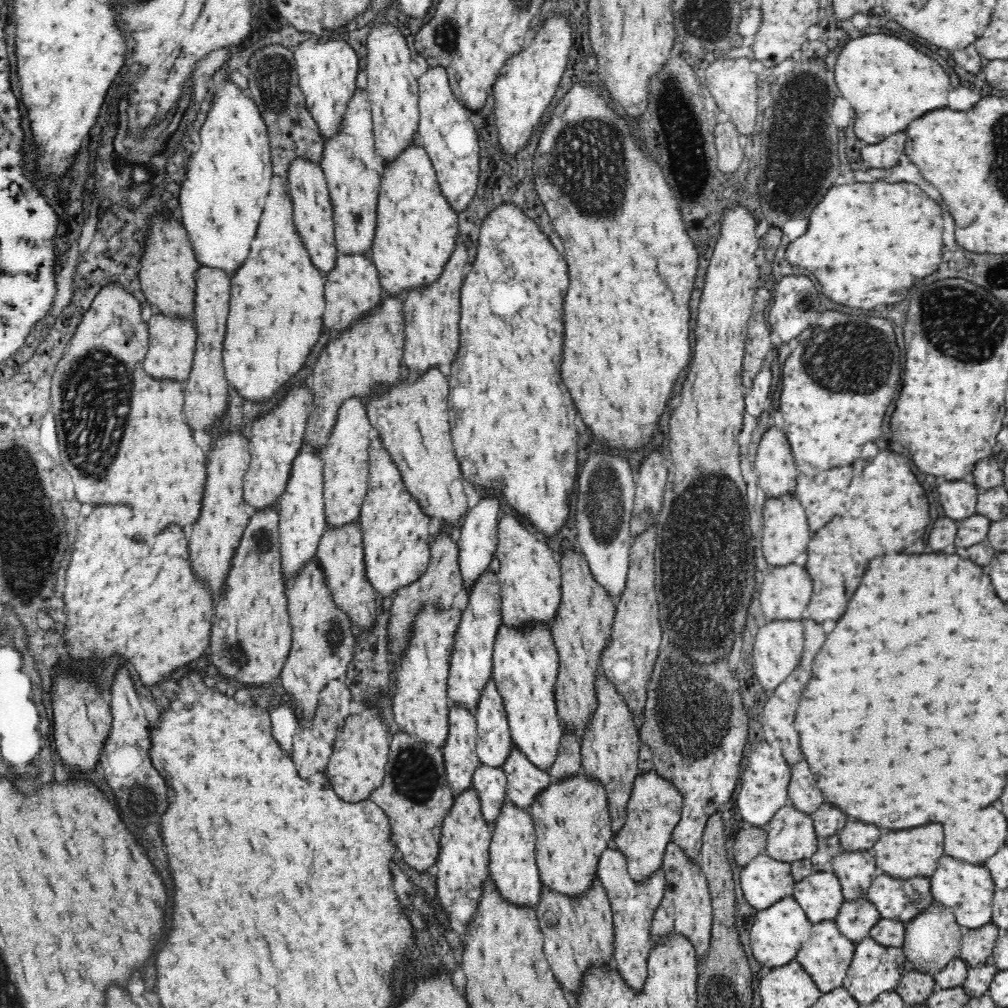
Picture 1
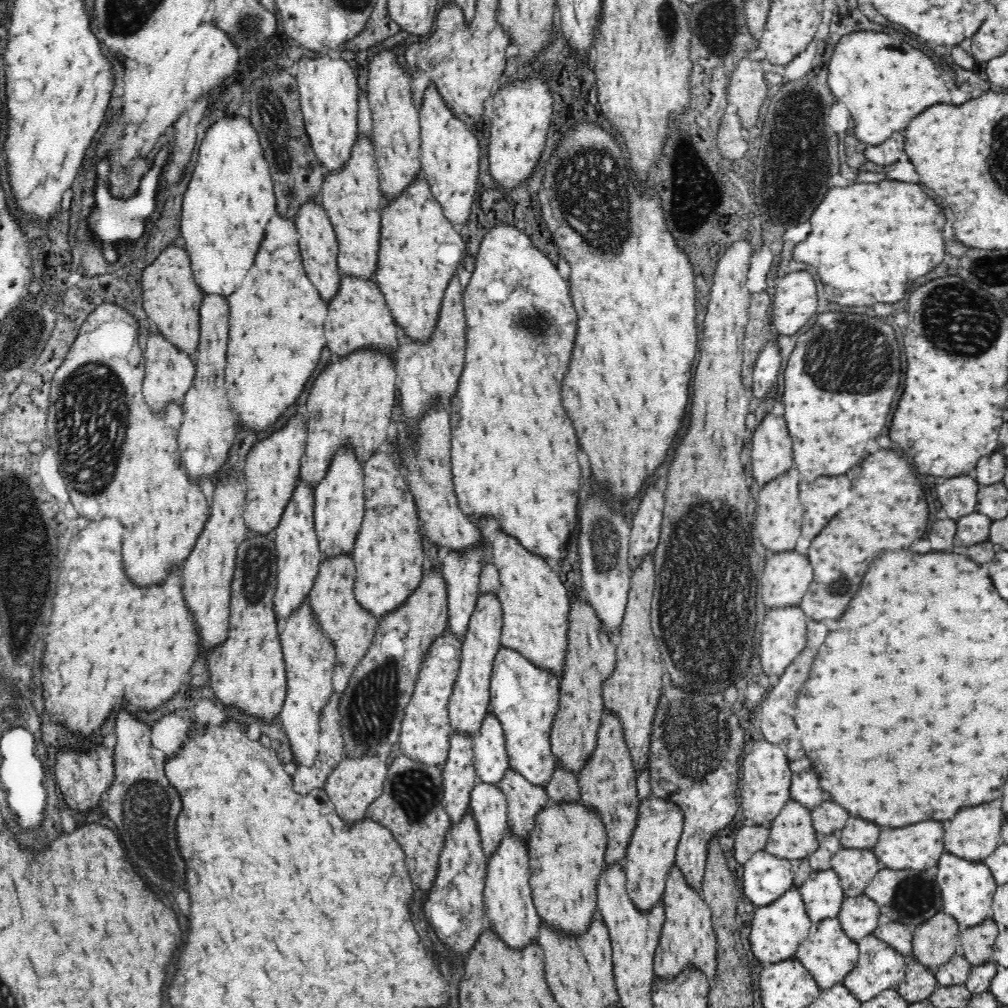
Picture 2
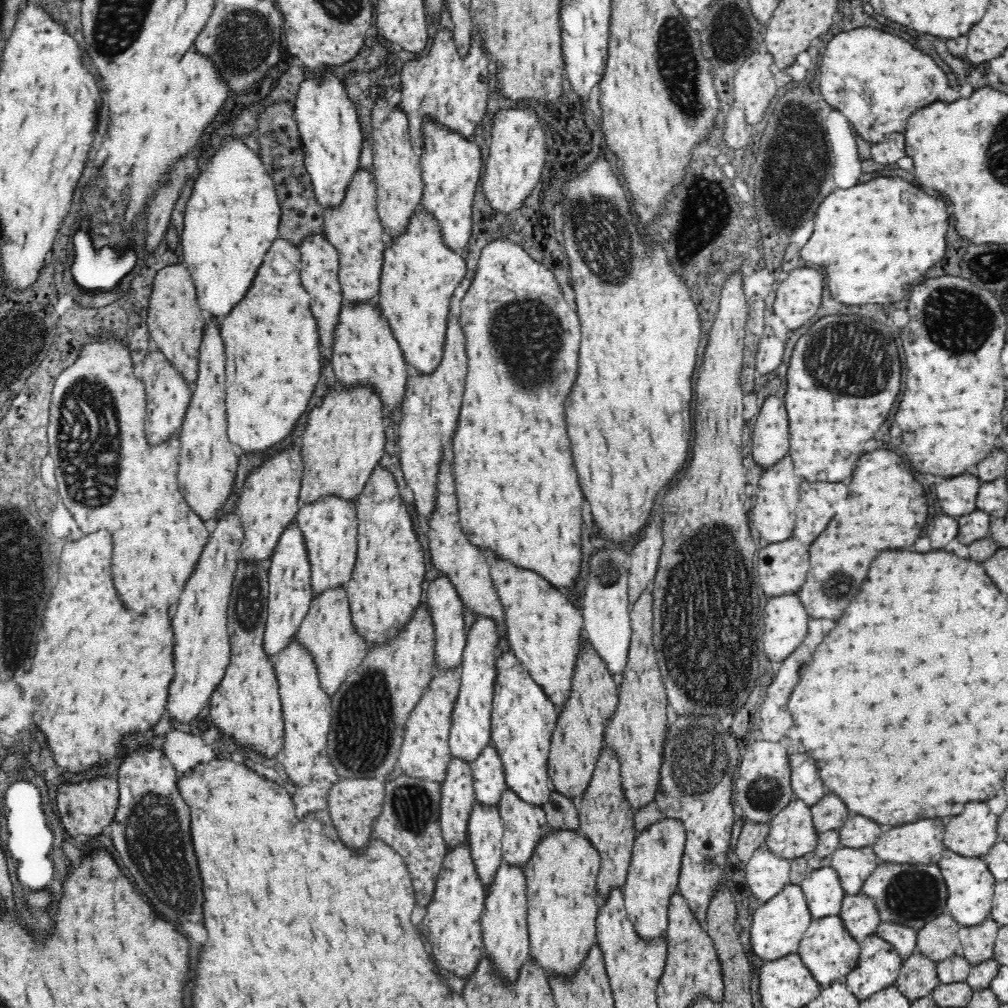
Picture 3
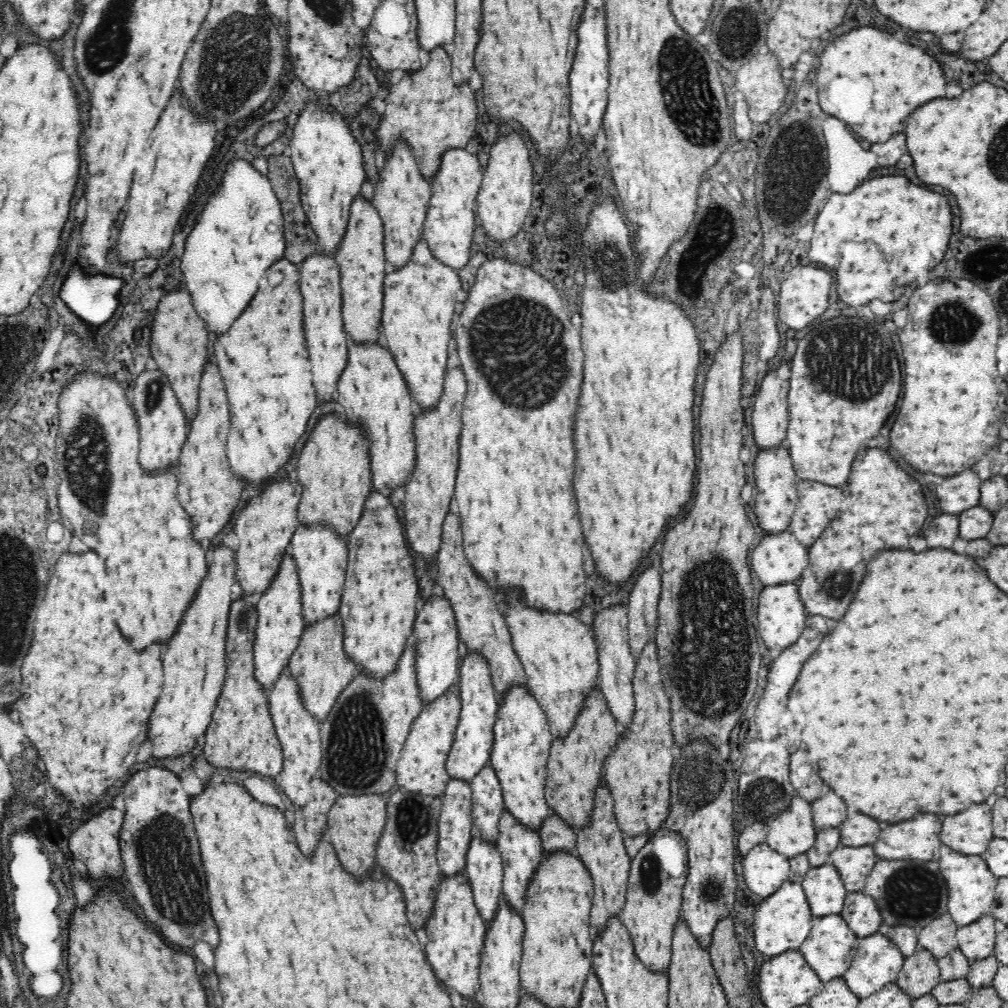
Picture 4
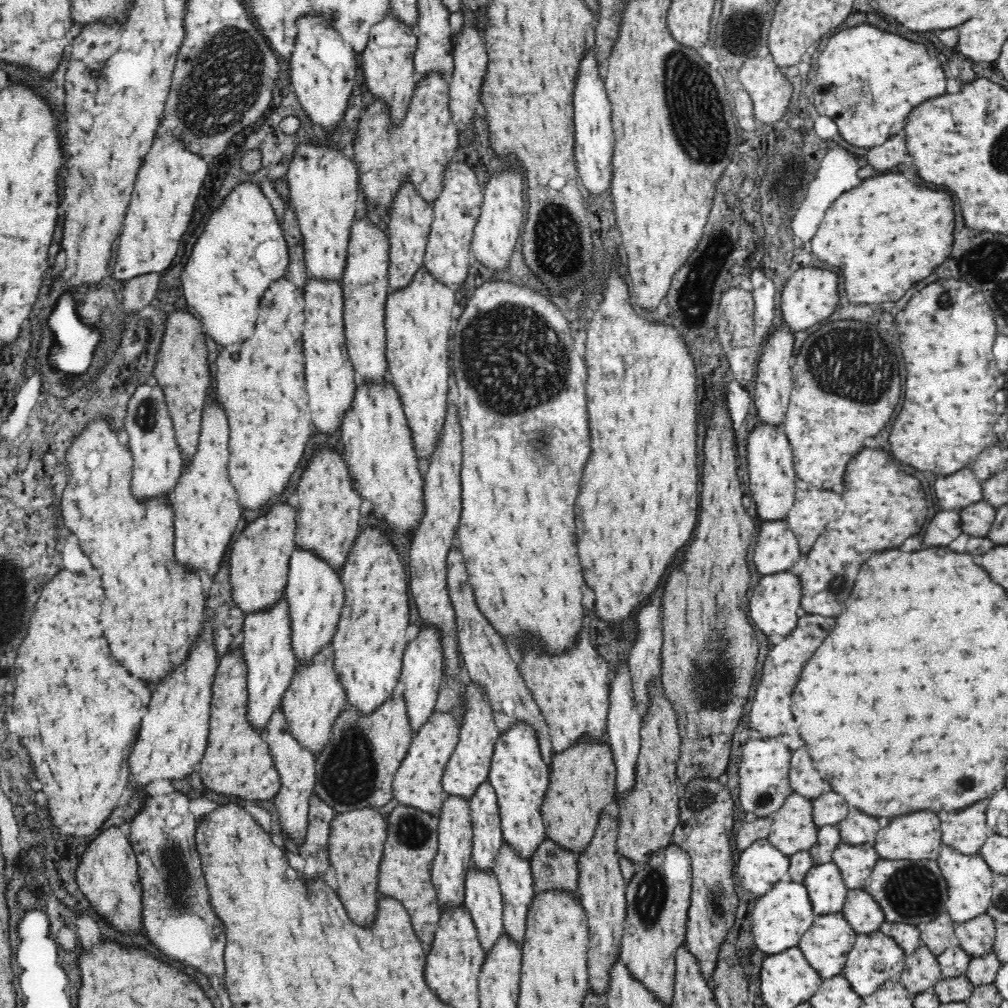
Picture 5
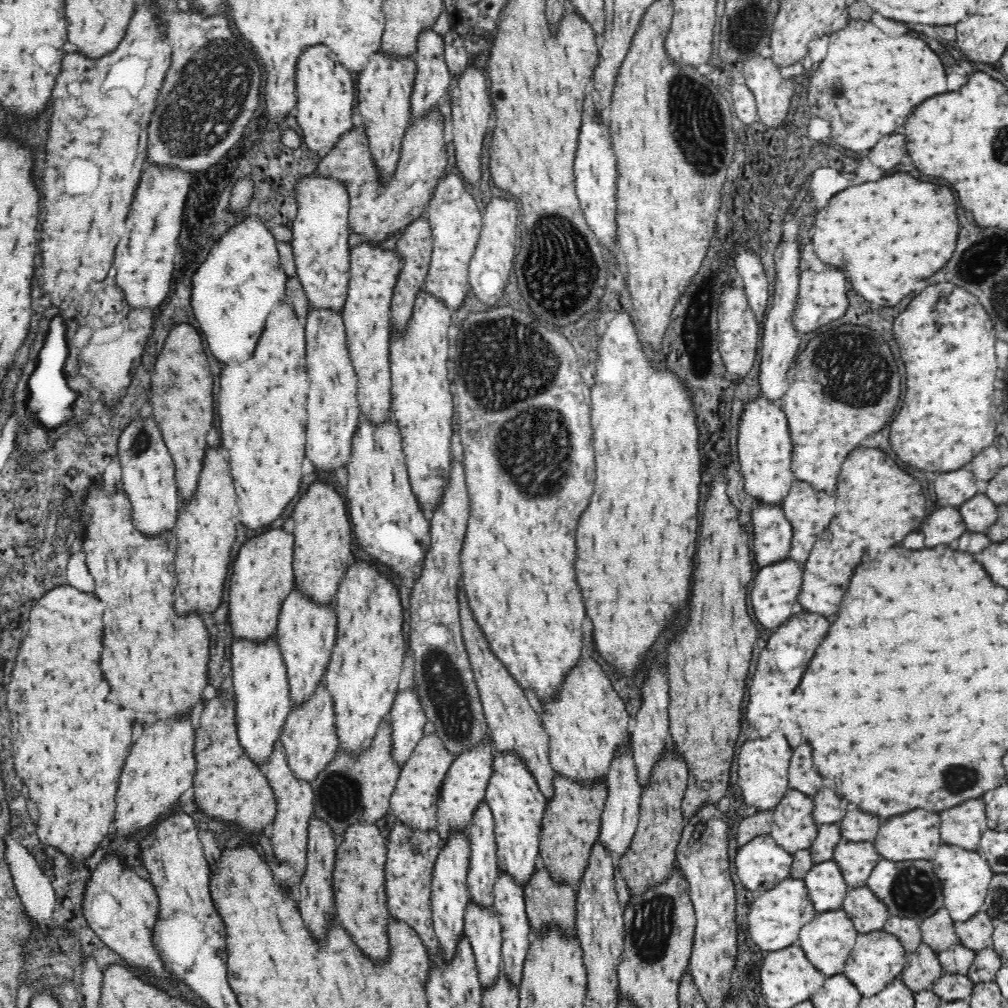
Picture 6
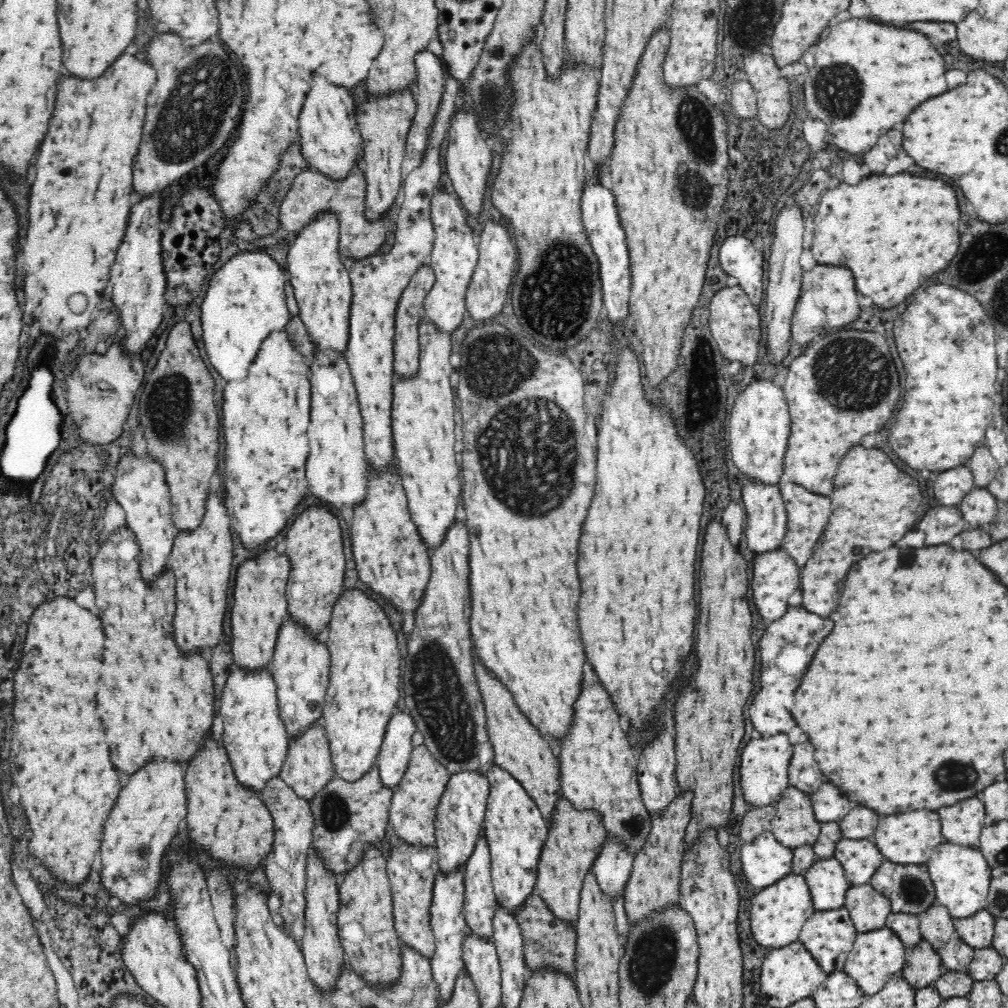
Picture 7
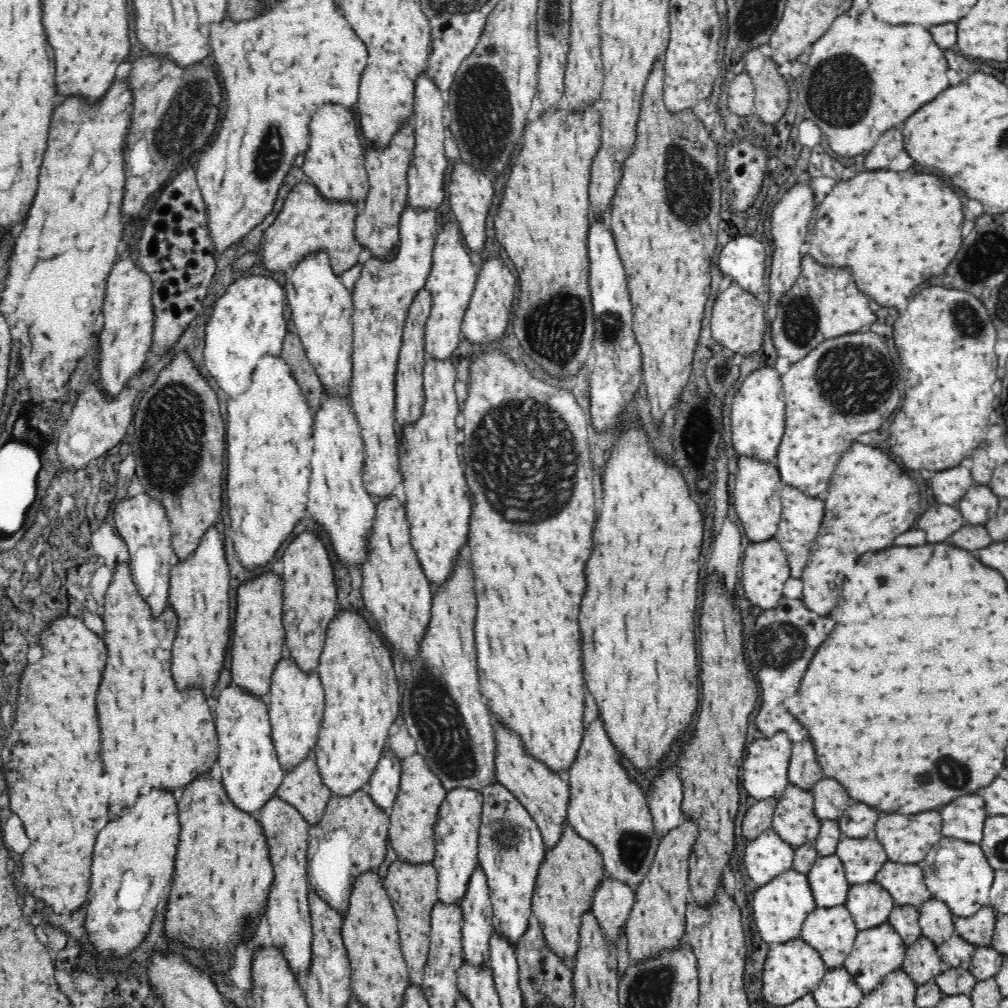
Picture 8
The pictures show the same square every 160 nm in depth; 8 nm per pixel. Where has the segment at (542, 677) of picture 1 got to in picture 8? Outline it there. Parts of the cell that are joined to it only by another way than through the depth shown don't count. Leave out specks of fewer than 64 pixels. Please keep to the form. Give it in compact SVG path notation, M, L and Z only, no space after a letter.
M500 783L484 787L482 812L478 828L478 865L486 875L492 905L492 926L496 934L504 937L512 947L527 931L533 912L531 903L537 883L540 865L544 860L546 847L538 825L524 809L520 801Z

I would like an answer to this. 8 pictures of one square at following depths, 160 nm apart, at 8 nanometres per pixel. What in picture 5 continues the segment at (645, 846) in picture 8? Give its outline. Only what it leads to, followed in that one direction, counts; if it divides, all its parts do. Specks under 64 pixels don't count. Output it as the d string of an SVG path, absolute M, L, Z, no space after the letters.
M578 640L576 646L562 656L542 656L536 650L522 654L522 673L526 687L548 725L548 734L554 754L562 753L588 734L592 740L607 738L607 716L610 710L610 671L608 662L596 648Z

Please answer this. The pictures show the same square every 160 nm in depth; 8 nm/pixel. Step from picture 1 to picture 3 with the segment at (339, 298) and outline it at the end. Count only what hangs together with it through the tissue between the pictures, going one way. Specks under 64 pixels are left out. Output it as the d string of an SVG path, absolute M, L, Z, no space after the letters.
M374 300L347 301L342 304L333 330L330 363L337 382L354 385L362 383L362 380L370 380L381 392L388 413L392 414L400 406L409 369L388 317Z

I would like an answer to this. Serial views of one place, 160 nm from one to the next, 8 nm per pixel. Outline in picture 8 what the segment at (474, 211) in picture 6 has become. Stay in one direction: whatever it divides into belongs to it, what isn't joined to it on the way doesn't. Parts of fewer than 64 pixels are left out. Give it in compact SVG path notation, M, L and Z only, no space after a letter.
M448 222L439 231L432 251L431 270L425 288L430 293L431 311L425 326L425 356L436 361L450 359L460 344L461 324L478 280L478 269L462 244L456 222Z

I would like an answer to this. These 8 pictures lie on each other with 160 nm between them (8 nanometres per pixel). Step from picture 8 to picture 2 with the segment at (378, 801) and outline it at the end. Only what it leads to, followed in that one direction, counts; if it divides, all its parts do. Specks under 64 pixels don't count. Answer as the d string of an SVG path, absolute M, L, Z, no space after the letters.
M480 538L477 543L465 549L452 549L444 557L440 564L442 575L446 577L449 584L449 624L448 628L463 639L468 628L471 614L474 612L478 596L480 596L480 576L482 570L492 563L492 543L486 538Z

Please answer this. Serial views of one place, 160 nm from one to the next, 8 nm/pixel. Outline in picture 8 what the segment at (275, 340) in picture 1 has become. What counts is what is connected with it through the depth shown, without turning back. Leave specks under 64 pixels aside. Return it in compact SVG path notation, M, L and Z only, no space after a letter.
M263 356L254 369L250 390L244 392L242 396L238 396L236 400L228 400L228 422L226 422L226 440L228 440L228 454L226 454L226 460L228 460L228 466L226 466L226 496L228 496L228 514L230 514L231 522L231 536L234 540L233 545L236 548L236 554L238 554L238 560L244 568L252 570L252 568L258 568L258 566L266 566L272 558L274 558L274 550L278 550L286 540L288 540L289 534L296 528L302 519L306 519L309 516L307 512L307 500L309 493L309 482L311 475L311 458L314 450L313 428L315 417L310 413L310 408L306 405L306 399L300 391L300 387L296 386L296 380L290 376L290 368L284 363L282 358L272 358L272 356Z

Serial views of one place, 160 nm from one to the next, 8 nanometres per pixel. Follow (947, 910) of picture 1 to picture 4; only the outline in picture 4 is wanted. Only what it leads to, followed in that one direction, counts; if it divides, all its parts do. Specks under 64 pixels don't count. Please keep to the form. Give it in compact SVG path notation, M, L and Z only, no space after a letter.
M946 913L938 920L933 920L918 929L917 945L920 949L930 951L937 959L944 958L959 948L958 928L959 925L954 922L949 913Z

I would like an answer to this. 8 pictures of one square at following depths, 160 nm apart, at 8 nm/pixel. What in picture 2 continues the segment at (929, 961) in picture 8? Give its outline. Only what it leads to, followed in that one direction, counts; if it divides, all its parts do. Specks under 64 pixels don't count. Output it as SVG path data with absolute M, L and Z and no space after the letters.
M910 959L907 963L906 974L896 989L911 1005L928 999L937 987L933 969Z

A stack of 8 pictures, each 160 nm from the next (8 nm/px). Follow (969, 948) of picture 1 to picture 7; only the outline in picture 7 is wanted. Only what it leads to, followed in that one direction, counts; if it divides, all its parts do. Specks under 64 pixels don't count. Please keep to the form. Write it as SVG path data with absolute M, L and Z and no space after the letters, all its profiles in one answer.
M987 909L965 919L953 919L958 938L972 948L990 948L993 946L995 916Z

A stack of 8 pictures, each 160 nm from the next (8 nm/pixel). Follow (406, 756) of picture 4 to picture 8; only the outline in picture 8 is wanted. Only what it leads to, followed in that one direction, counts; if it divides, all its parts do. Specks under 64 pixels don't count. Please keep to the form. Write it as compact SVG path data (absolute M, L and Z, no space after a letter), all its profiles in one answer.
M415 753L401 762L400 786L388 814L390 819L388 839L398 859L414 865L433 862L435 822L447 793L440 779L430 771L420 754Z

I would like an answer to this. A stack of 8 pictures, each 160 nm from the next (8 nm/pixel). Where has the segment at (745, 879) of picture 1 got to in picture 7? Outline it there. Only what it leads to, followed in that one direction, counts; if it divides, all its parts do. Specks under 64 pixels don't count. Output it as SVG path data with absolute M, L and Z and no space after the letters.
M771 830L762 832L752 842L743 842L740 860L743 876L757 890L793 872L792 849L778 842Z

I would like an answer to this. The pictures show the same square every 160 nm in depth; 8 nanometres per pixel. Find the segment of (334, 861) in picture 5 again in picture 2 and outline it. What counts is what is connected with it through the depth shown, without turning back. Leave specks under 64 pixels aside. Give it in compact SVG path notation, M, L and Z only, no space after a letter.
M377 753L345 756L336 763L328 774L326 790L345 821L350 820L353 823L366 816L368 805L382 794L387 770L388 764Z

